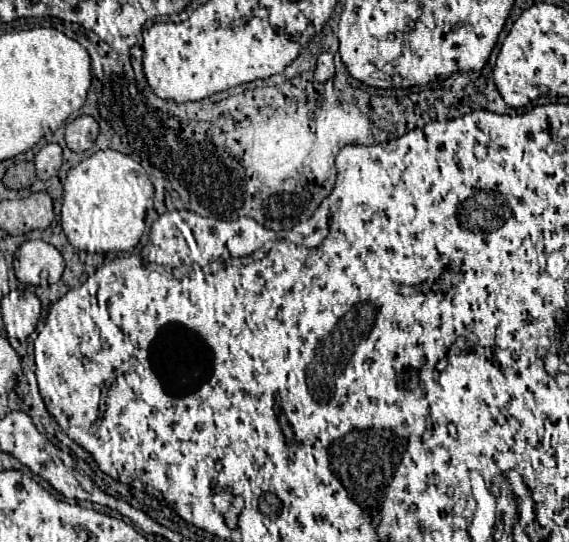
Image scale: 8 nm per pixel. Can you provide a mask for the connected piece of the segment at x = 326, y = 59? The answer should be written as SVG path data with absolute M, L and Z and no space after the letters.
M323 52L321 56L319 56L319 60L317 60L317 70L315 70L315 78L319 80L319 82L327 82L327 80L331 80L333 78L333 56L331 54L327 54L327 52Z

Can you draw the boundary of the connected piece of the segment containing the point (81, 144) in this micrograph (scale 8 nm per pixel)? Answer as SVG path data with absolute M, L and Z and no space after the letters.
M79 116L65 128L65 142L73 152L89 150L99 136L99 124L91 116Z

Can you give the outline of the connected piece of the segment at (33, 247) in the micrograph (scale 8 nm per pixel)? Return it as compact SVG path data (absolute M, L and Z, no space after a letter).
M27 240L15 252L15 276L29 286L49 286L61 280L65 262L61 252L45 240Z

